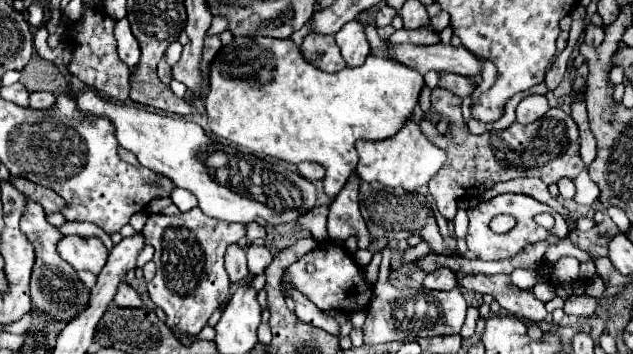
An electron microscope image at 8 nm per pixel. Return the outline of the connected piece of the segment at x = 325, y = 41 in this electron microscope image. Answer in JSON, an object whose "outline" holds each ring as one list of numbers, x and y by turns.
{"outline":[[314,33,306,35,304,43,300,45,300,51,304,59,316,65,320,71,336,73,346,67,346,61,340,55,340,47,330,35,314,35]]}

